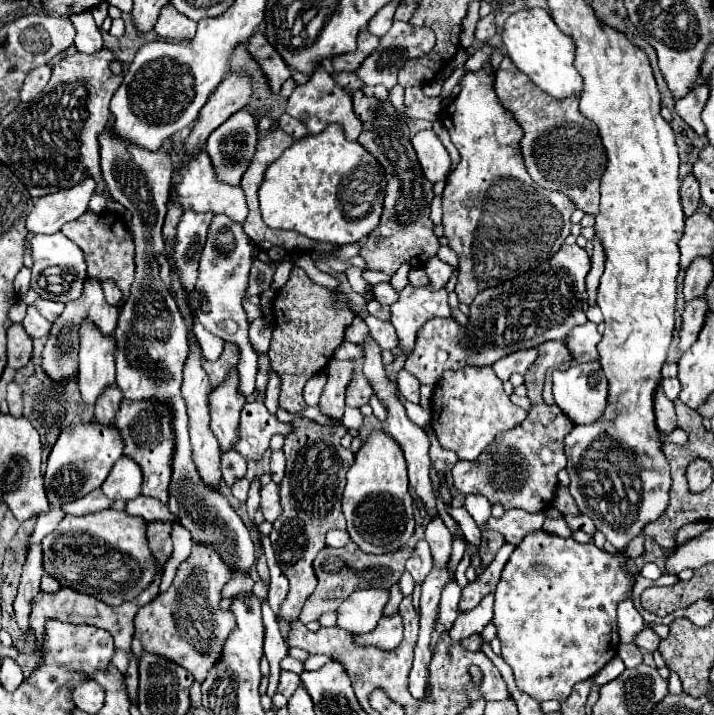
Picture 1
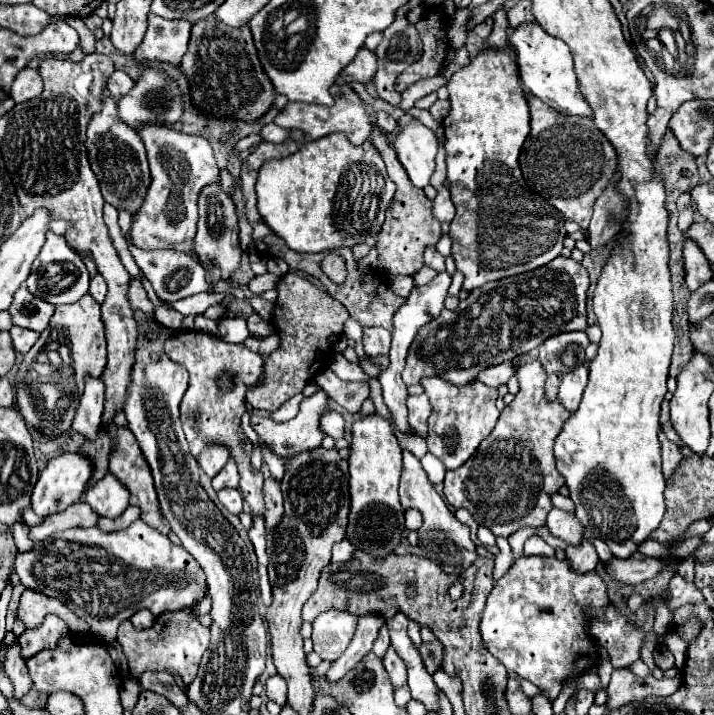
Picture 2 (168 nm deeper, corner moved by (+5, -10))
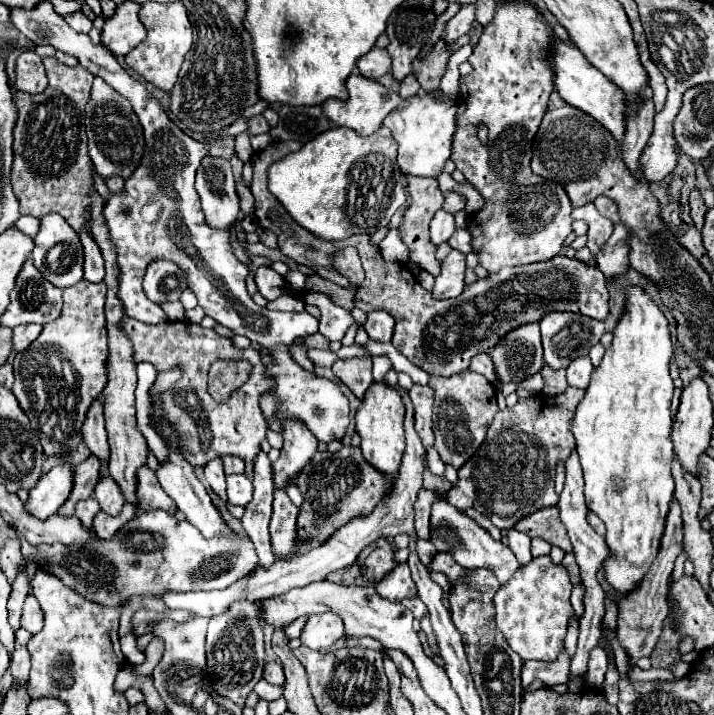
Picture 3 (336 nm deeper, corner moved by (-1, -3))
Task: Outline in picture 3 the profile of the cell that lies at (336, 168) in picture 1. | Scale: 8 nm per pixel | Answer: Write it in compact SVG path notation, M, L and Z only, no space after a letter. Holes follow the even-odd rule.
M331 127L323 135L305 143L297 153L283 157L269 169L269 191L283 203L299 225L307 227L321 239L337 241L363 231L371 235L377 231L377 225L385 227L393 213L407 201L405 177L401 175L395 157L397 143L387 127L379 127L379 131L369 137L355 135L349 127Z

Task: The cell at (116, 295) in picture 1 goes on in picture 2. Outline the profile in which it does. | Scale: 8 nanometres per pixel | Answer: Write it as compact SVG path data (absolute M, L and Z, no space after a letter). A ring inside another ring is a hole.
M97 274L95 278L91 278L91 286L89 286L89 294L95 298L95 302L103 302L105 300L105 294L107 294L107 286L105 286L105 280L101 274Z

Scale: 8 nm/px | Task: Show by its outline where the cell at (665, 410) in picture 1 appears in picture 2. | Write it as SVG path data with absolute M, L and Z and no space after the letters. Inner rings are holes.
M659 430L659 442L661 442L661 450L663 450L663 474L665 478L669 478L669 474L675 470L675 466L681 462L683 454L679 450L677 444L673 444L663 430Z

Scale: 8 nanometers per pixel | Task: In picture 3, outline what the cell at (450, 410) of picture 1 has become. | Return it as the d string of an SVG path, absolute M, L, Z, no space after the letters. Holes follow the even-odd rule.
M463 371L451 377L437 377L431 375L429 387L435 391L435 405L433 405L433 433L435 433L435 449L439 451L441 459L447 465L459 469L483 443L485 431L491 425L497 413L495 401L495 387L479 373ZM467 435L471 441L467 441Z

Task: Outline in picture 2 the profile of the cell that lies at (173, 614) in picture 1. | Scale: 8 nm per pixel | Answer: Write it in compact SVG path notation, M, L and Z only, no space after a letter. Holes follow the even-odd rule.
M199 602L187 606L185 610L161 614L147 630L137 630L131 620L121 622L117 642L121 644L123 654L129 660L129 670L135 678L139 678L143 672L169 672L173 676L179 676L187 686L193 682L201 656L209 648L209 628L201 626L199 616L195 614L197 604Z

